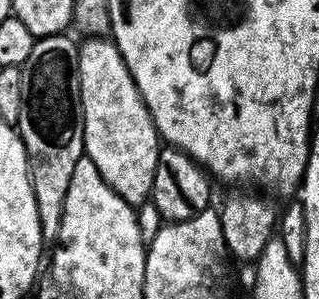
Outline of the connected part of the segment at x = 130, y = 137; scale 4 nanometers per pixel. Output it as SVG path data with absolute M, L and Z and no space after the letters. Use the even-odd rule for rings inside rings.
M112 38L85 39L78 46L84 158L95 161L103 181L135 209L150 202L163 140Z

